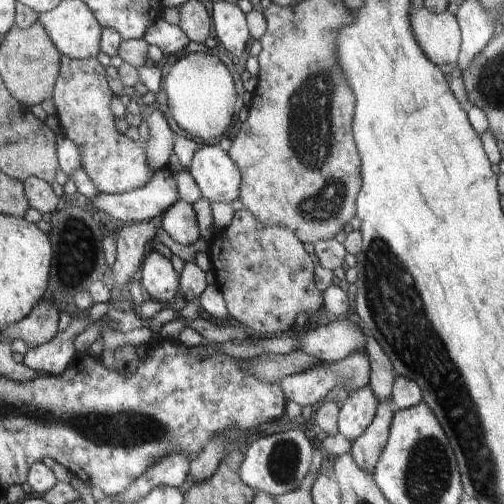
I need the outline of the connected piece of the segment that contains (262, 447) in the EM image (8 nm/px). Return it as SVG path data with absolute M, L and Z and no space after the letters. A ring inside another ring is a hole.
M303 429L260 437L247 449L240 478L255 492L261 491L275 496L284 495L301 486L305 475L309 473L313 452L312 444L306 438Z

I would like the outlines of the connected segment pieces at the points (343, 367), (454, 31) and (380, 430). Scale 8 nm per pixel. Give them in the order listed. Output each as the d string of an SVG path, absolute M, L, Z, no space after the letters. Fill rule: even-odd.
M354 352L342 361L334 363L319 362L316 369L288 376L279 383L279 386L287 401L295 401L300 407L318 406L335 386L343 387L345 390L351 390L352 392L368 387L370 372L371 367L366 354Z
M425 7L411 8L410 26L418 46L437 67L456 64L462 40L454 15L448 11L434 14Z
M392 400L380 403L376 417L366 433L351 444L350 454L356 465L370 476L375 472L386 447L395 410Z

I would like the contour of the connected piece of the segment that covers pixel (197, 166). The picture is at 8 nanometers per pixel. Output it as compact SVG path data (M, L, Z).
M204 145L196 151L192 166L188 169L194 175L196 184L203 194L203 198L214 203L232 203L239 199L240 187L242 186L242 172L229 154L222 147L216 145Z

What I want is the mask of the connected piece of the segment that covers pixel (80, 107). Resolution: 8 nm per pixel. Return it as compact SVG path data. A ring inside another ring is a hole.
M62 56L62 73L52 99L57 104L58 119L64 126L65 135L80 145L83 167L90 173L101 192L117 195L148 186L158 171L149 165L147 145L128 138L125 133L116 129L117 118L112 110L114 98L108 70L100 60Z

